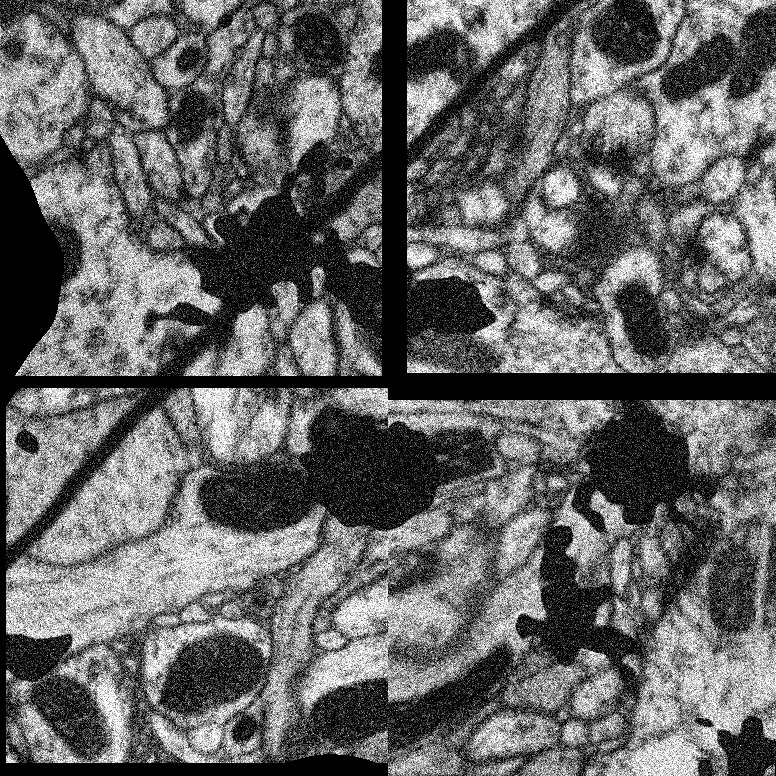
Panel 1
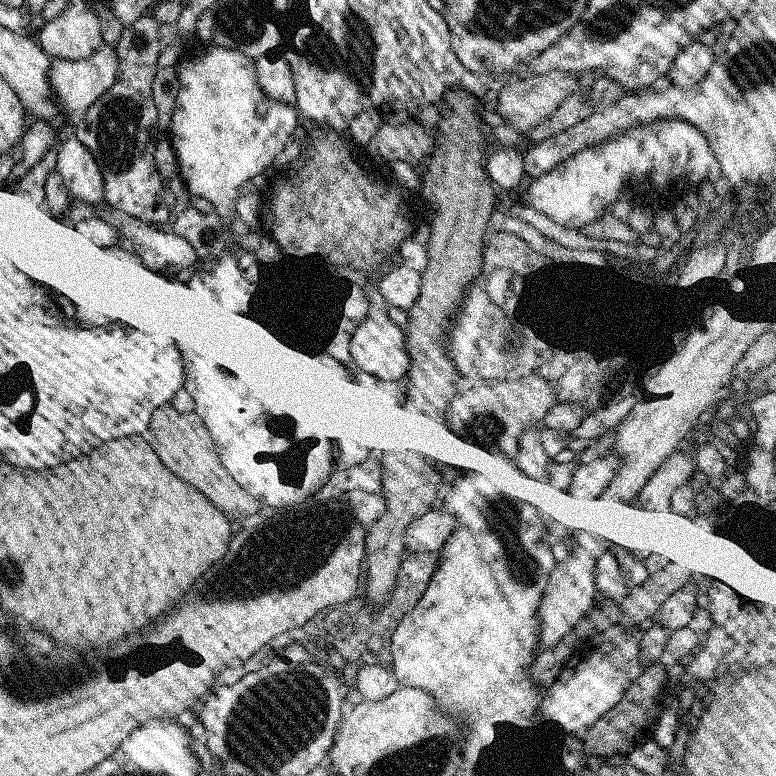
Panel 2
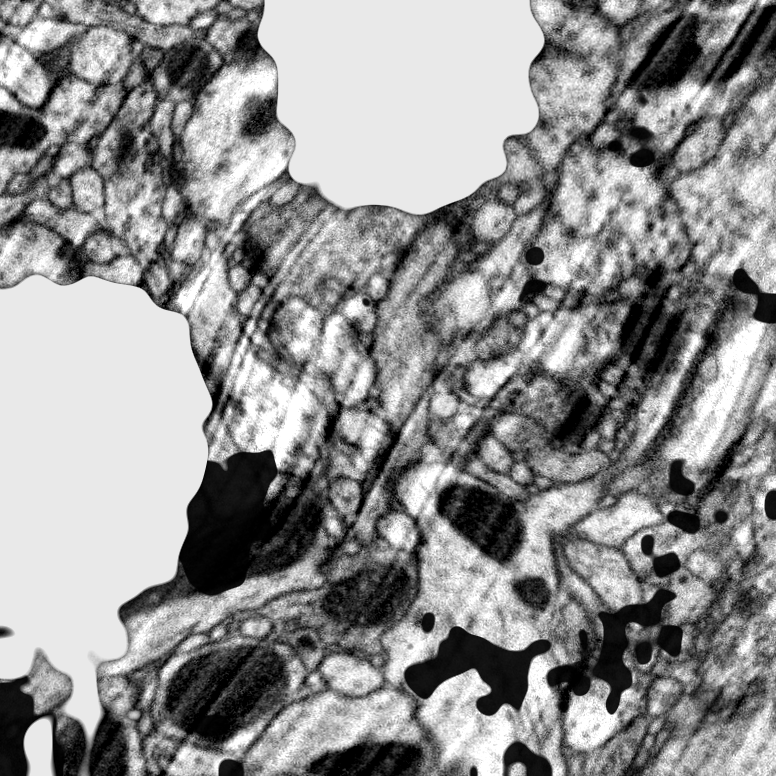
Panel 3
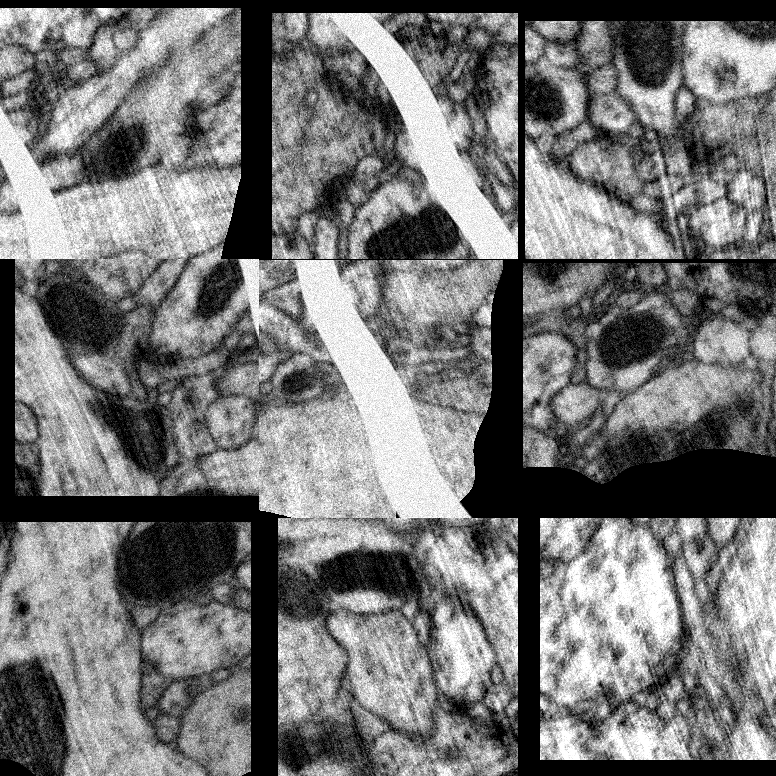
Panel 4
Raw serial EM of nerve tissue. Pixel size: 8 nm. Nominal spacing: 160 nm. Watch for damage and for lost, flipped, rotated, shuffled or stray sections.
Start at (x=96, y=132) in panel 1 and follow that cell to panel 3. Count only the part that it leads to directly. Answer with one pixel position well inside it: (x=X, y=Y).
(x=71, y=158)

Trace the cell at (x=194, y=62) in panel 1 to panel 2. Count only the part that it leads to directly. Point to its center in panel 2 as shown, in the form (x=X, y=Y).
(x=75, y=84)

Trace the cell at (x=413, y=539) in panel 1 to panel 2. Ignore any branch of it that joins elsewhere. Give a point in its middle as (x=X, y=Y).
(x=430, y=531)

